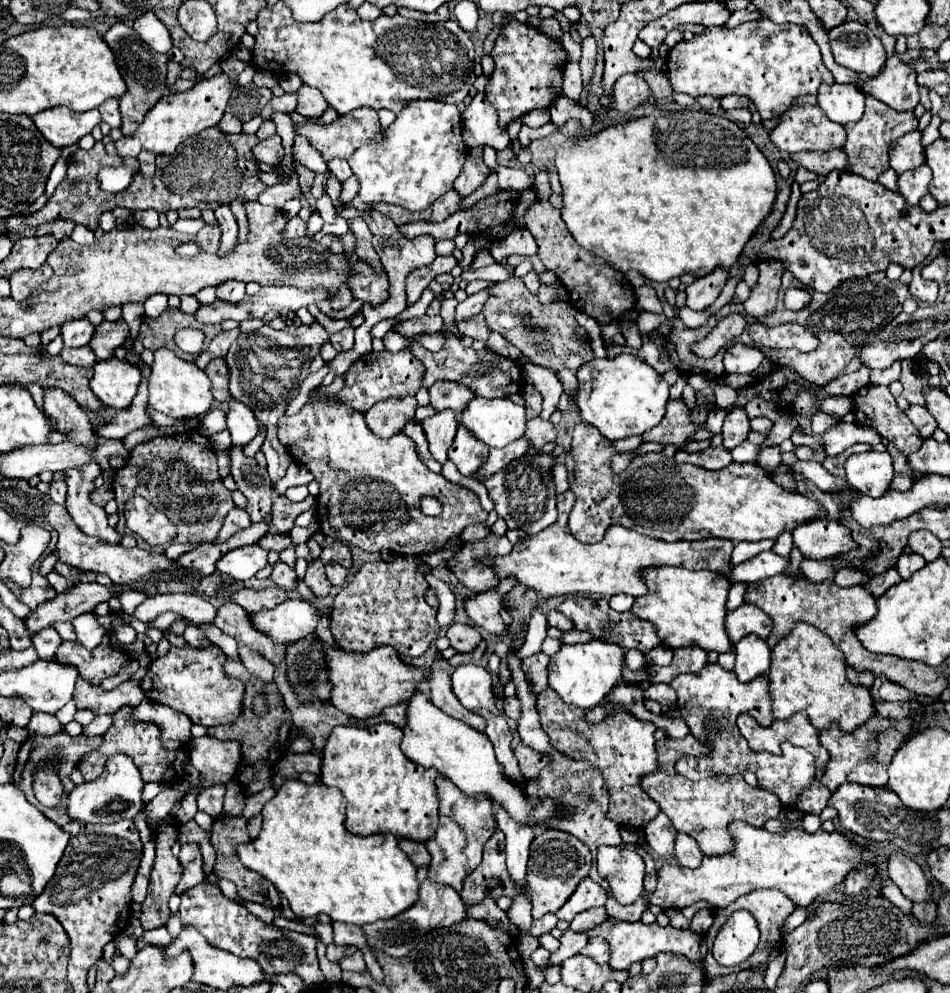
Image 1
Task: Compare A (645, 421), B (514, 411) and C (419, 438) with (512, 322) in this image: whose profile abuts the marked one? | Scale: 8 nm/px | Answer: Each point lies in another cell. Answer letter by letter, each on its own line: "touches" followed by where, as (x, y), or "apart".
A: touches (577, 378)
B: apart
C: apart

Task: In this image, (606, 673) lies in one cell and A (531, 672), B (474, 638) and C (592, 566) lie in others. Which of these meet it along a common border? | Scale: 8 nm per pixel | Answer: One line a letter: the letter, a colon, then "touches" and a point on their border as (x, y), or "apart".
A: touches (548, 671)
B: apart
C: apart

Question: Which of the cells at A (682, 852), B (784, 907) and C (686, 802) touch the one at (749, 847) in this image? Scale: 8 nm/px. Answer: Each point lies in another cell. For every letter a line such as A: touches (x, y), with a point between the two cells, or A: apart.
A: touches (689, 867)
B: touches (770, 888)
C: touches (732, 836)

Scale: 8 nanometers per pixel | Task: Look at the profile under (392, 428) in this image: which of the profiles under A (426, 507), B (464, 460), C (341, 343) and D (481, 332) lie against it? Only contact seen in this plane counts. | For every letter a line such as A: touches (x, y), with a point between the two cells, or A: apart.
A: apart
B: apart
C: apart
D: apart

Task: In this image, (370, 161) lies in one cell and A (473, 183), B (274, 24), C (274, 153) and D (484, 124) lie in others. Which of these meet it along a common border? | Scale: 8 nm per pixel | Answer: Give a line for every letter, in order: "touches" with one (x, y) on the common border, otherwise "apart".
A: touches (461, 169)
B: touches (426, 99)
C: apart
D: touches (461, 133)

